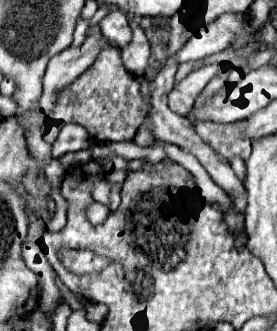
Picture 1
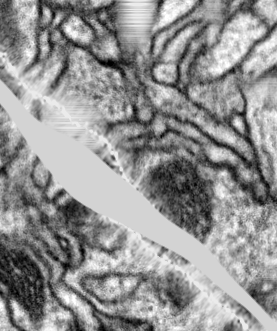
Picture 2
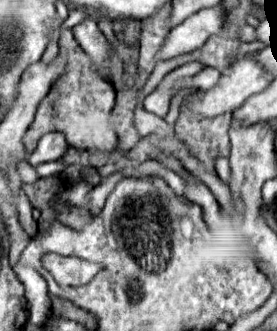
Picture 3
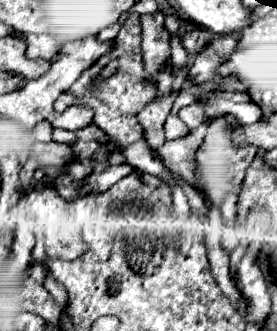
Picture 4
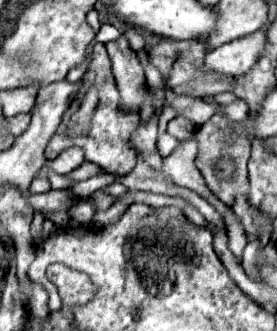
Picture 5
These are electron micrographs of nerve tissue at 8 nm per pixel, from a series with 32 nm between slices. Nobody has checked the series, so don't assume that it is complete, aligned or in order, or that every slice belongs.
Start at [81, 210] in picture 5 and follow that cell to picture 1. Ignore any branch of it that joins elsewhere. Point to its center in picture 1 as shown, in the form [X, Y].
[102, 195]

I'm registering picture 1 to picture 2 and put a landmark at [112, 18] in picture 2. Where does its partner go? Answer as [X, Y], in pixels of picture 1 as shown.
[153, 28]

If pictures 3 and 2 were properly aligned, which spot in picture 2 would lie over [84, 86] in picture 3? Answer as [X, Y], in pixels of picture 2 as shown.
[88, 74]

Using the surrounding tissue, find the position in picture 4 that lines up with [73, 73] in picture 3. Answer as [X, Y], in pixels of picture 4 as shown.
[124, 57]

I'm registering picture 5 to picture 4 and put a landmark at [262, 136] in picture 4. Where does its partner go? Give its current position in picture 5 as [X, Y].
[253, 129]

